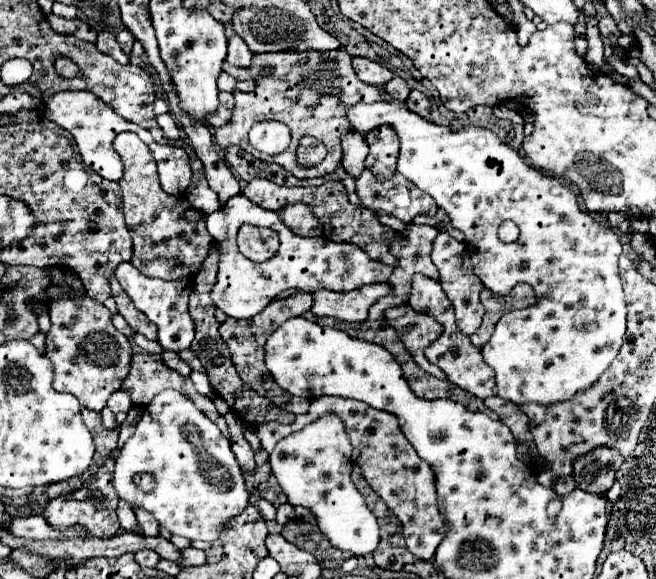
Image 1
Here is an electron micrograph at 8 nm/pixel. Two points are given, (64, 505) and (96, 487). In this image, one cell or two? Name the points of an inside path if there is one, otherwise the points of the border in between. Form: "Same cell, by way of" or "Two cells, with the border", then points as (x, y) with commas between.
Same cell, by way of (84, 505)

